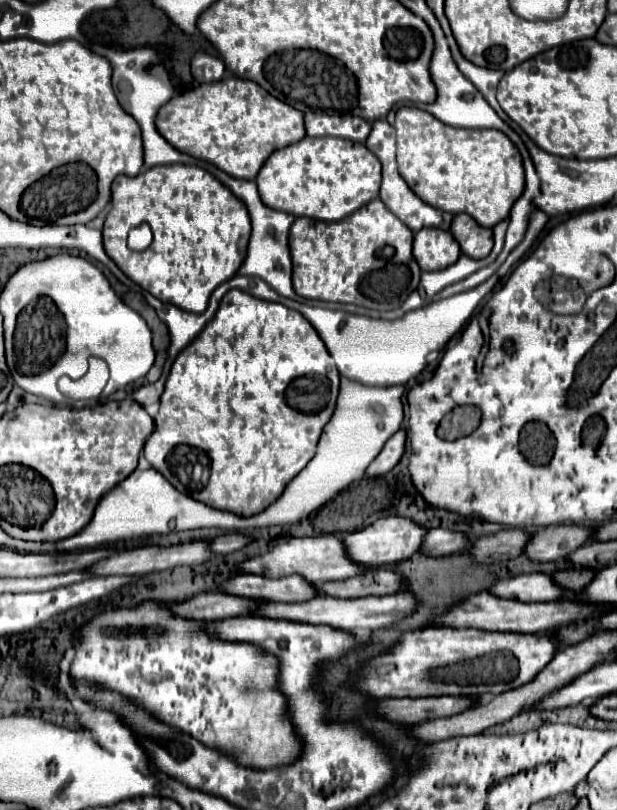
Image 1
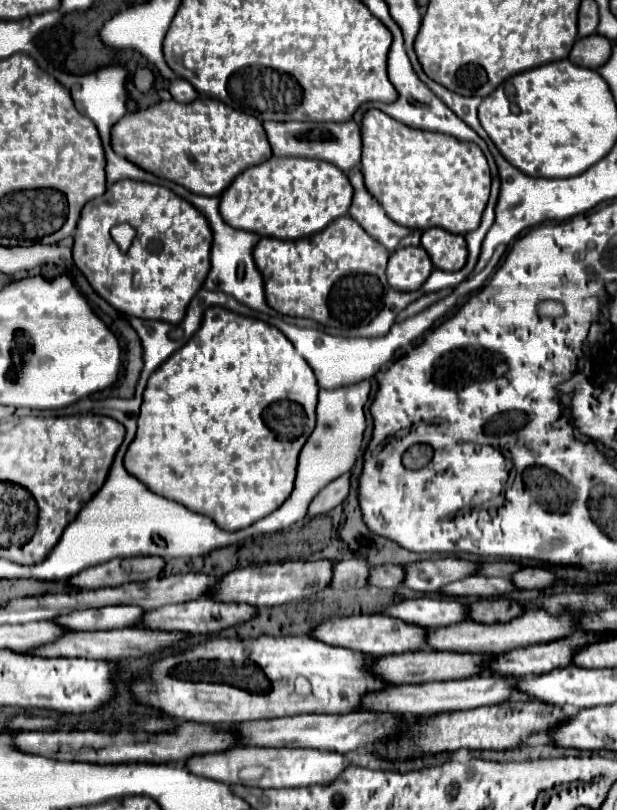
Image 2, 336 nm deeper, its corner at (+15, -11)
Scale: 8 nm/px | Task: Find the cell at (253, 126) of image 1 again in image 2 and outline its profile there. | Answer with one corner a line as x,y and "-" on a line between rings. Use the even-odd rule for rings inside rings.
198,98
192,104
160,101
146,110
126,114
112,128
112,148
142,170
204,196
220,196
242,170
272,156
264,128
256,118
210,98

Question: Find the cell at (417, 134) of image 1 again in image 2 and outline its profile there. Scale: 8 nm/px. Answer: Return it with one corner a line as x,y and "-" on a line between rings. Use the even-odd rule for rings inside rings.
376,108
364,114
360,130
364,184
392,222
418,230
438,226
450,234
468,234
480,226
492,180
488,162
474,142
408,128
-
468,194
472,194
472,206
466,202

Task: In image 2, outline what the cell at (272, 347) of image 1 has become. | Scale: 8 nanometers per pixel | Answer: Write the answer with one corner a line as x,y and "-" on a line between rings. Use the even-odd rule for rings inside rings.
210,306
204,312
202,326
198,328
198,332
176,354
172,354
164,364
160,364
158,370
150,376
146,390
144,390
142,412
138,416
138,432
124,456
124,468
132,476
136,476
140,482
144,482
152,492
156,492
168,500
180,502
198,514
208,514
208,518
212,518
222,530
228,530
228,532
242,530
250,524
258,522
260,518
272,514
290,496
290,492
294,488
294,478
296,478
298,454
314,430
314,422
316,422
314,410
316,410
316,402
318,402
316,396
318,396
318,384
312,374
312,368
304,362
304,358
300,358
300,354
296,354
296,348
292,346
292,342
288,342
288,338
284,338
284,334
280,334
280,330
276,330
274,326
270,326
262,320
236,314
228,308

